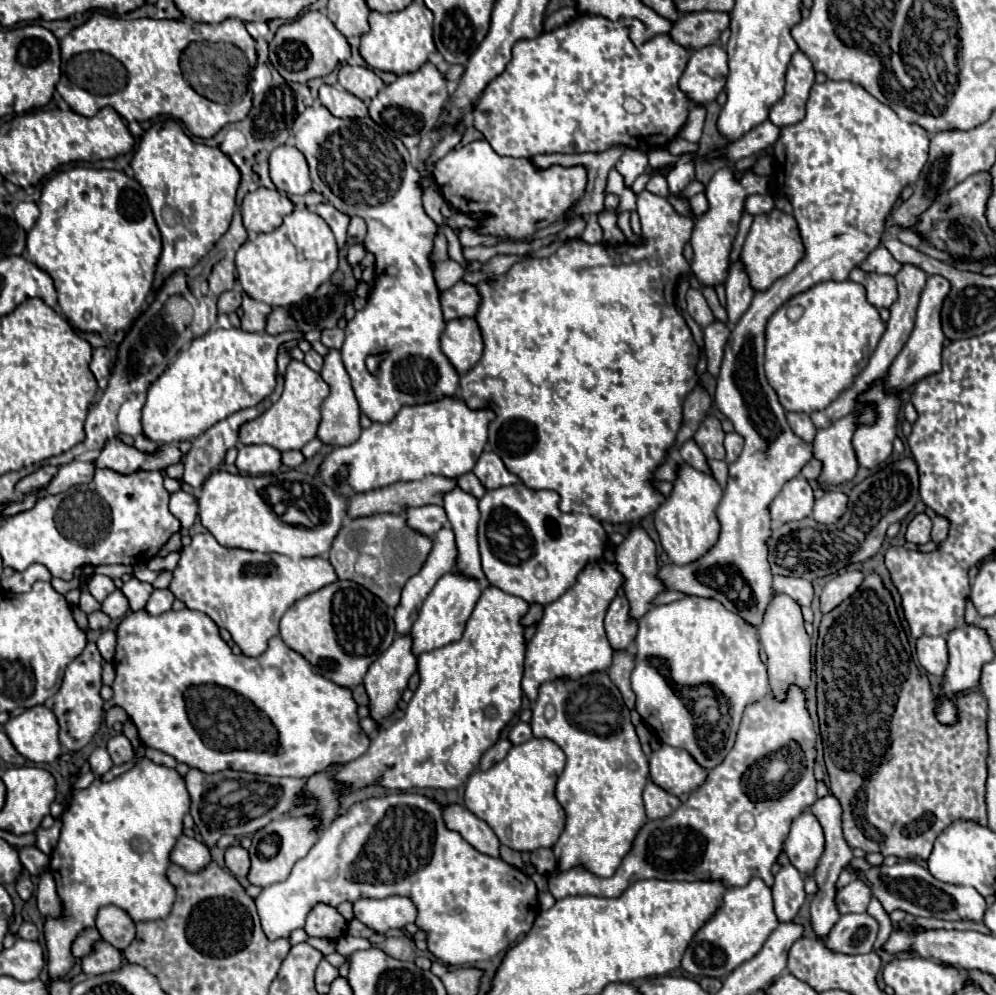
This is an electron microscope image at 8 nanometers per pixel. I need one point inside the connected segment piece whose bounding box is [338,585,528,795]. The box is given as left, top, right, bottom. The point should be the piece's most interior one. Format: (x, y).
(445, 730)

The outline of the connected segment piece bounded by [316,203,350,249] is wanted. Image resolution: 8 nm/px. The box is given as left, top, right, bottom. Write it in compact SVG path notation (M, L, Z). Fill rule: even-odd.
M322 203L316 207L316 213L328 223L328 227L332 229L336 241L338 241L338 247L342 249L346 245L346 227L348 227L348 215L340 213L336 207L328 205L328 203Z

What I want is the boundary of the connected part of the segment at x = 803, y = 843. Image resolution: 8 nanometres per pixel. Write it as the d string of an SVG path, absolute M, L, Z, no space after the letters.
M804 811L794 819L784 841L784 851L800 873L814 875L816 865L824 853L824 833L822 825L816 817L812 817L812 813Z

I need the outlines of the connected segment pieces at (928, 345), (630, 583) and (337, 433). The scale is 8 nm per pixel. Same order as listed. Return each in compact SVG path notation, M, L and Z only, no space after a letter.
M930 275L928 277L924 293L920 297L914 331L912 331L908 343L904 345L904 349L898 353L896 361L888 369L886 387L890 391L902 393L906 387L920 381L920 377L928 377L928 373L936 373L936 369L940 369L940 353L942 353L942 343L944 343L944 333L942 333L942 325L940 325L940 309L942 309L944 297L948 293L950 293L950 281L948 279L944 279L942 275Z
M636 527L634 531L630 531L630 535L624 539L622 545L616 547L616 567L618 573L624 577L624 593L626 599L630 603L630 619L640 619L644 617L654 605L654 597L660 595L666 587L662 583L662 579L658 579L658 559L656 559L656 545L654 541L646 535L644 529Z
M332 349L326 357L324 357L324 367L320 371L322 379L328 383L330 387L330 395L326 397L326 401L322 403L322 421L320 421L320 427L318 427L318 433L316 437L324 443L324 445L330 445L330 447L346 447L346 445L352 445L358 441L360 437L360 409L358 409L358 401L354 397L354 391L350 387L350 377L346 373L346 367L342 363L342 357L340 357L340 351Z

